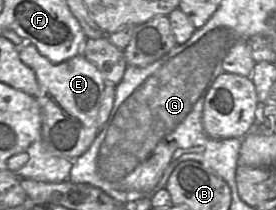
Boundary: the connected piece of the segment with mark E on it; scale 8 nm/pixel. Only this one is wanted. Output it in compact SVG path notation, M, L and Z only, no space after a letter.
M24 43L18 52L20 60L36 75L38 91L35 98L42 118L43 145L58 157L75 160L88 150L98 135L97 115L105 88L101 73L82 54L53 63L31 43Z

